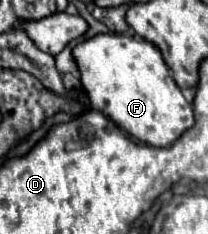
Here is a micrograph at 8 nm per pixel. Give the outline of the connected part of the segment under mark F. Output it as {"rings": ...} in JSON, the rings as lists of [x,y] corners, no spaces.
{"rings":[[[116,32],[96,34],[72,48],[72,56],[80,70],[80,82],[94,110],[106,114],[136,140],[150,146],[170,146],[192,124],[192,106],[176,86],[162,52],[140,36],[124,36]]]}

